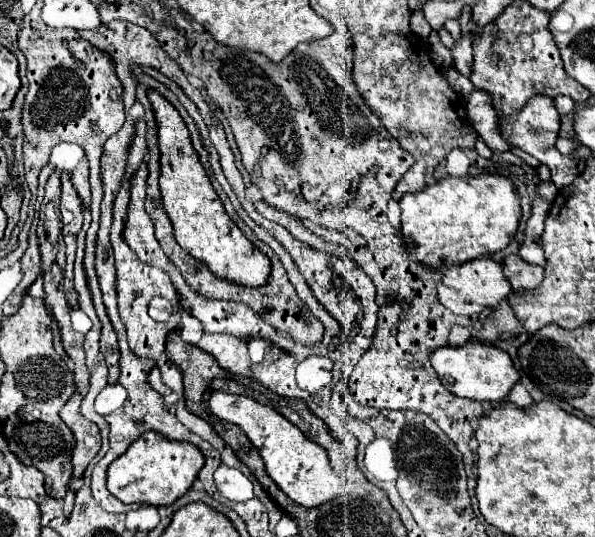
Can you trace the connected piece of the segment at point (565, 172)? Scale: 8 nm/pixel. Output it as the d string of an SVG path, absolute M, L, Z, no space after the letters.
M539 94L531 96L529 102L517 114L499 116L499 132L501 132L501 136L503 136L503 140L507 144L521 148L523 152L535 156L541 164L545 164L551 170L551 180L553 180L553 184L557 188L573 184L573 180L579 176L577 164L569 156L563 156L555 148L557 134L559 134L559 112L557 112L557 108L553 104L553 98L539 96Z

